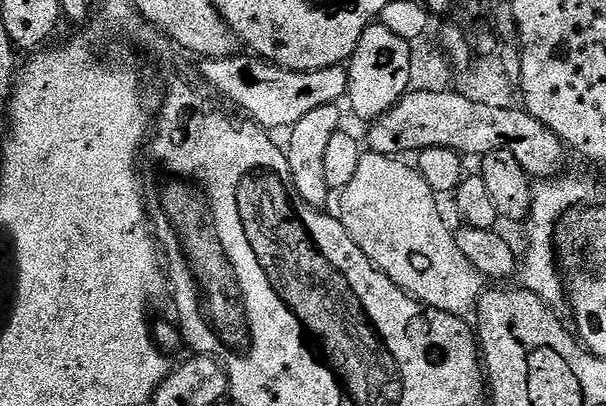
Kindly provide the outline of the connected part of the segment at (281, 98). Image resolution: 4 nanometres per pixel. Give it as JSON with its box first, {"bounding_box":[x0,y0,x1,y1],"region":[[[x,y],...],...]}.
{"bounding_box":[199,56,344,130],"region":[[[243,56],[221,59],[209,57],[200,60],[199,73],[225,100],[232,101],[239,109],[244,109],[247,112],[244,114],[264,130],[290,130],[299,119],[309,114],[309,111],[344,100],[340,66],[325,67],[312,73],[298,73],[292,69],[283,69],[274,61],[265,61],[262,57]]]}

